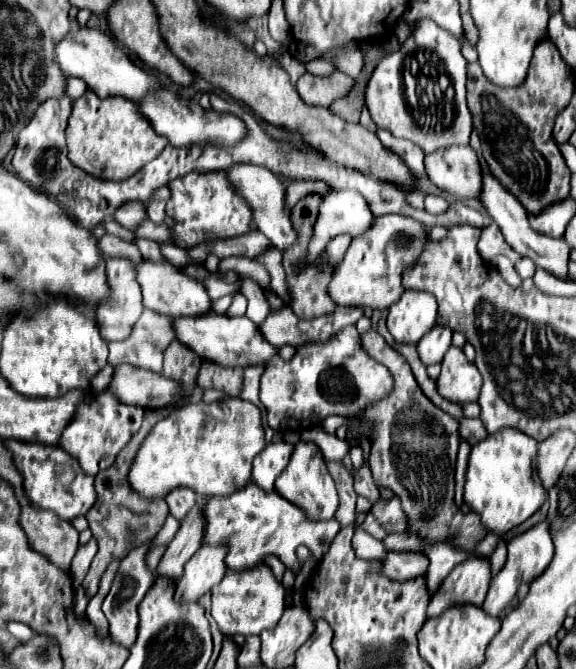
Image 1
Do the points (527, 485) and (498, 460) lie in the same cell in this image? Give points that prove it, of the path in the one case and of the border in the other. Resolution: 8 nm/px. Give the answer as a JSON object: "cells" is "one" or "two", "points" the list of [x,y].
{"cells":"one","points":[[514,478]]}

